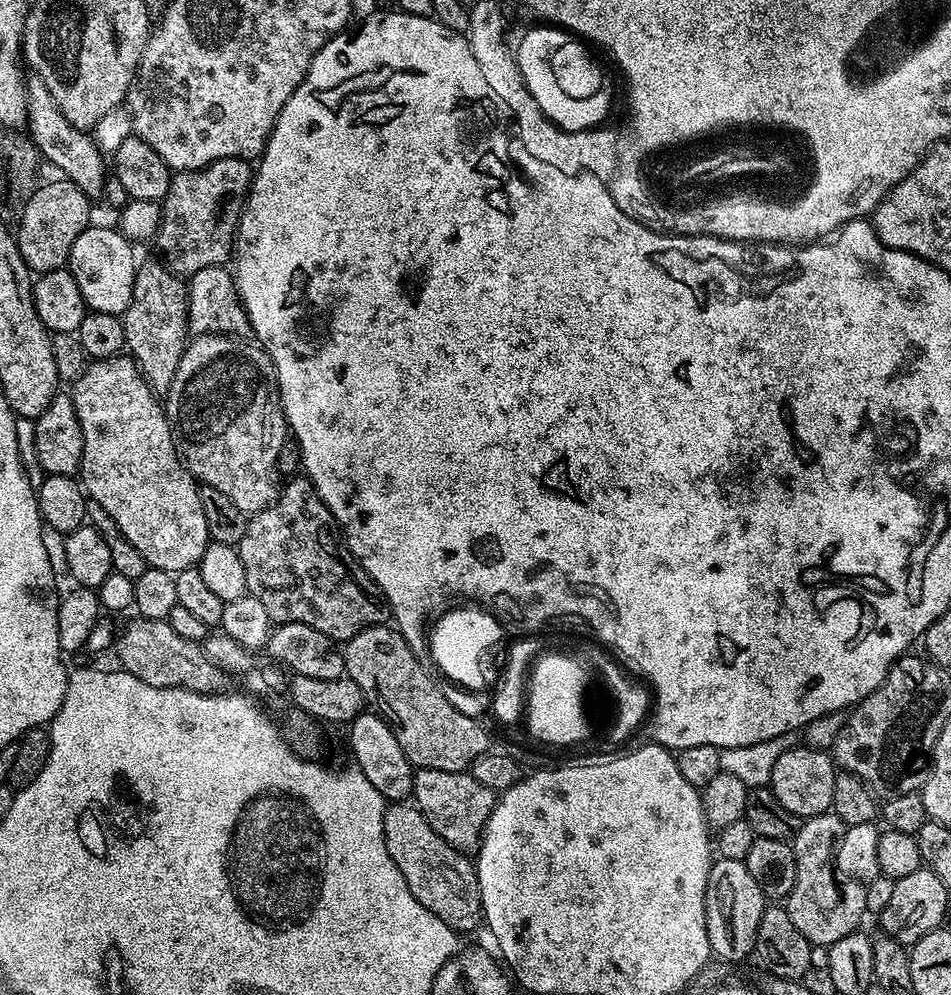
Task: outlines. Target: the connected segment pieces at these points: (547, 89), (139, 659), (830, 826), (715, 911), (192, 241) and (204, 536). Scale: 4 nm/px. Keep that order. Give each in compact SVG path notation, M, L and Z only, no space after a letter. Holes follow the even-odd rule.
M537 24L538 26L526 31L515 45L514 55L516 64L519 66L519 72L522 74L523 82L534 102L538 103L538 108L546 114L557 128L564 132L585 132L597 127L610 111L612 104L606 101L602 96L602 92L598 91L596 96L592 96L590 86L586 88L586 92L580 86L580 94L578 96L568 96L564 94L566 90L560 90L558 82L555 81L555 73L552 71L551 59L562 45L569 40L569 33L557 26L549 24ZM582 98L586 98L585 102L580 102Z
M132 618L132 621L123 629L119 629L114 645L114 653L120 659L119 667L125 672L129 672L134 678L146 682L146 686L158 686L159 688L185 688L191 692L200 692L204 696L220 694L230 683L227 672L218 670L210 658L206 658L203 647L200 644L190 642L186 638L174 634L174 626L170 626L167 620L142 620Z
M829 810L817 816L807 817L791 841L796 855L796 873L794 886L786 897L786 907L790 922L798 926L799 932L813 946L833 944L838 942L838 938L844 938L846 934L857 931L859 924L856 923L868 912L865 885L849 876L839 875L836 870L836 844L842 838L845 827L835 812Z
M717 859L708 875L706 886L706 934L710 938L712 956L720 960L744 960L756 951L758 922L766 907L762 886L754 882L754 874L746 870L743 860Z
M227 156L194 172L175 173L169 179L168 193L160 210L158 245L159 255L171 272L190 278L200 268L229 263L236 223L240 220L240 210L253 175L253 165L247 159Z
M124 354L111 356L108 360L92 360L88 367L84 369L82 378L78 378L75 384L71 385L70 395L74 402L74 410L78 414L78 422L82 426L82 438L84 439L78 476L82 481L85 493L90 497L91 503L102 506L102 510L106 510L106 514L110 514L110 518L114 518L114 522L118 522L118 530L122 530L122 534L126 534L128 541L140 551L142 558L146 558L149 568L166 570L175 574L187 568L197 567L202 554L208 549L210 543L208 531L206 530L206 514L202 514L198 481L185 468L184 461L177 456L176 446L172 443L172 431L168 425L165 409L162 407L161 401L160 404L156 401L159 399L154 395L152 387L142 378L140 369L136 367L135 360Z

